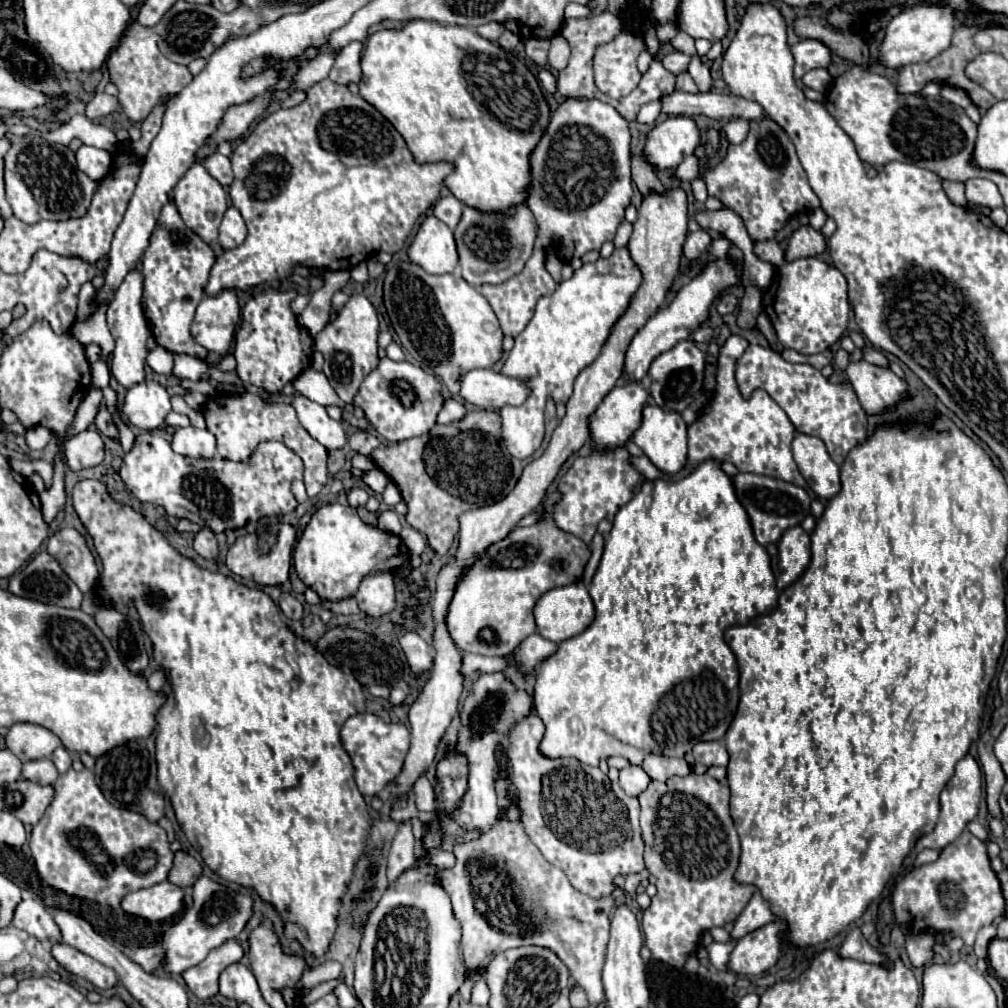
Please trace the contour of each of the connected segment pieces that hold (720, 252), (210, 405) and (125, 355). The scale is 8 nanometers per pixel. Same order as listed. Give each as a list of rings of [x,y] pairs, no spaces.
[[[715,238],[709,246],[709,260],[727,258],[729,256],[729,240],[727,238]]]
[[[219,392],[207,398],[205,410],[203,410],[207,430],[217,438],[217,452],[223,458],[229,460],[247,460],[251,452],[257,448],[263,440],[279,440],[285,446],[289,446],[295,454],[301,456],[305,464],[305,488],[309,498],[317,496],[321,488],[327,482],[327,450],[309,438],[309,432],[301,426],[297,412],[291,404],[271,404],[265,402],[255,392],[243,392],[243,394],[227,394]]]
[[[133,268],[121,286],[115,292],[115,298],[111,300],[107,308],[107,324],[115,338],[115,350],[111,356],[111,374],[117,378],[117,382],[123,388],[135,386],[145,378],[145,358],[147,358],[147,340],[149,340],[149,328],[143,316],[141,308],[141,296],[143,296],[143,272],[141,268]]]

